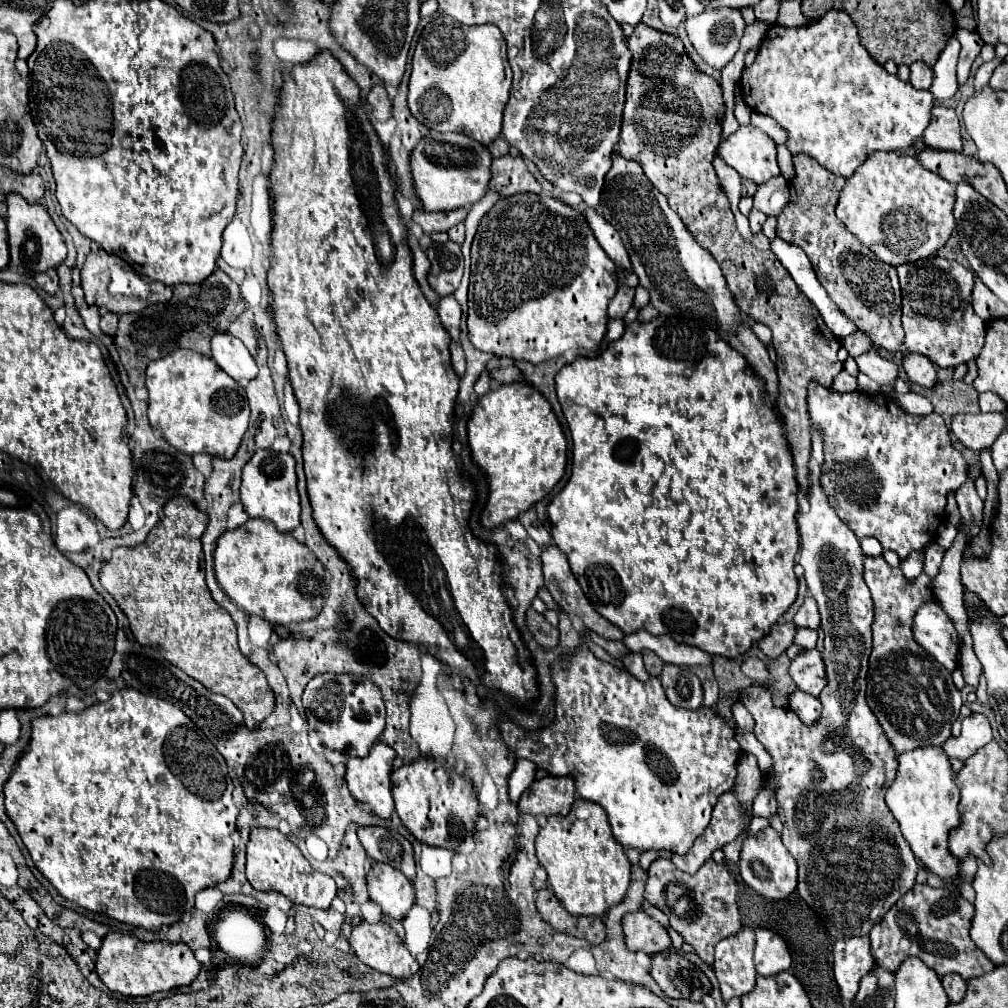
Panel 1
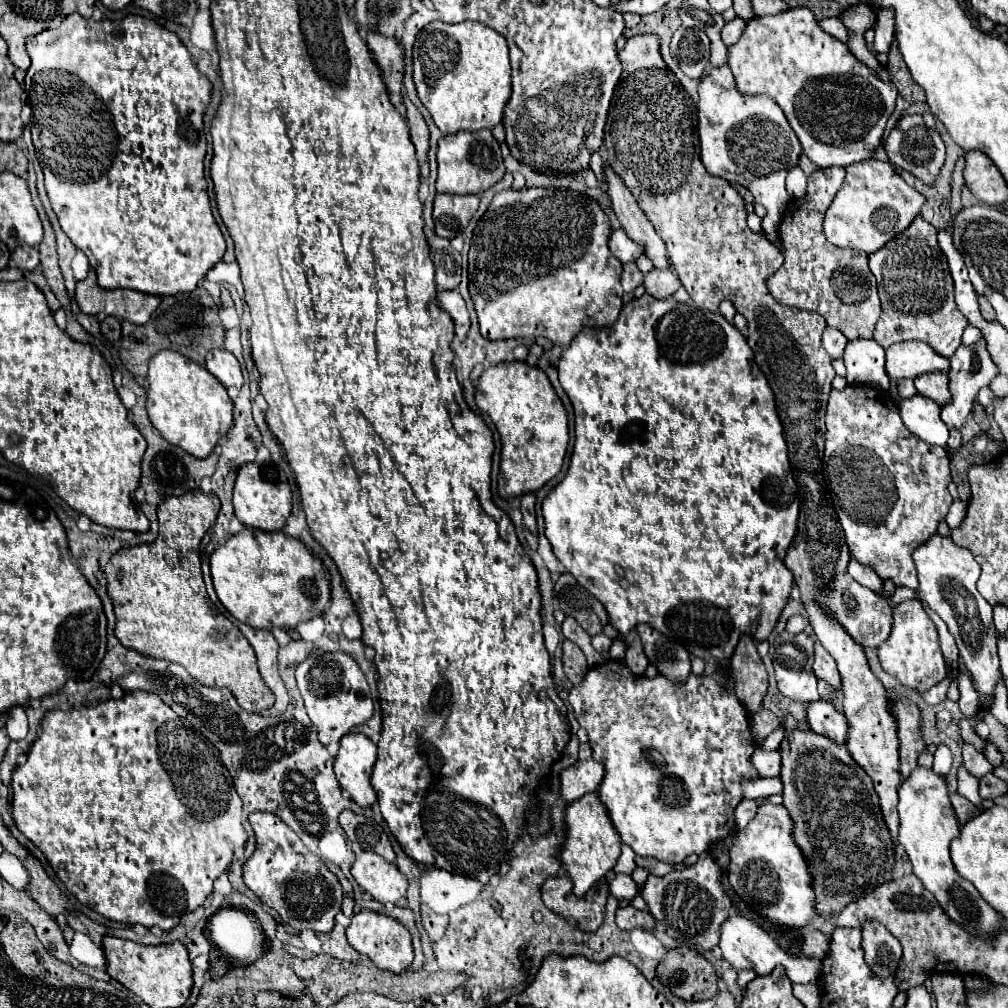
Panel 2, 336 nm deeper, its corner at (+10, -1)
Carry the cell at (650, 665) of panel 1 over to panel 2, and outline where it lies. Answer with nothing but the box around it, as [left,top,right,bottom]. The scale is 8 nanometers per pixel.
[626,632,650,674]

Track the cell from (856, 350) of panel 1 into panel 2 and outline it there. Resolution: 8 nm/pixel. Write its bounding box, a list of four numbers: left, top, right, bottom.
[822,326,848,358]

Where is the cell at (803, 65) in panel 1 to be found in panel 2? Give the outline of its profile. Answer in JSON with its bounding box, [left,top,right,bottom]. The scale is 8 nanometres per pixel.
[728,8,898,168]

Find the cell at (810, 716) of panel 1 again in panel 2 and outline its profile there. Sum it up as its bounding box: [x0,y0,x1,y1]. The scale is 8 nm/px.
[808,700,848,744]

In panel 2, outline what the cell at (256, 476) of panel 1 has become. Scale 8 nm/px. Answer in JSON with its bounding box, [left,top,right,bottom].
[234,462,292,530]

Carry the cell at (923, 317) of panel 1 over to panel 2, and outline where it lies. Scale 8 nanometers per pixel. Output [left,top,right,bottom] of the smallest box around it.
[868,216,968,358]

